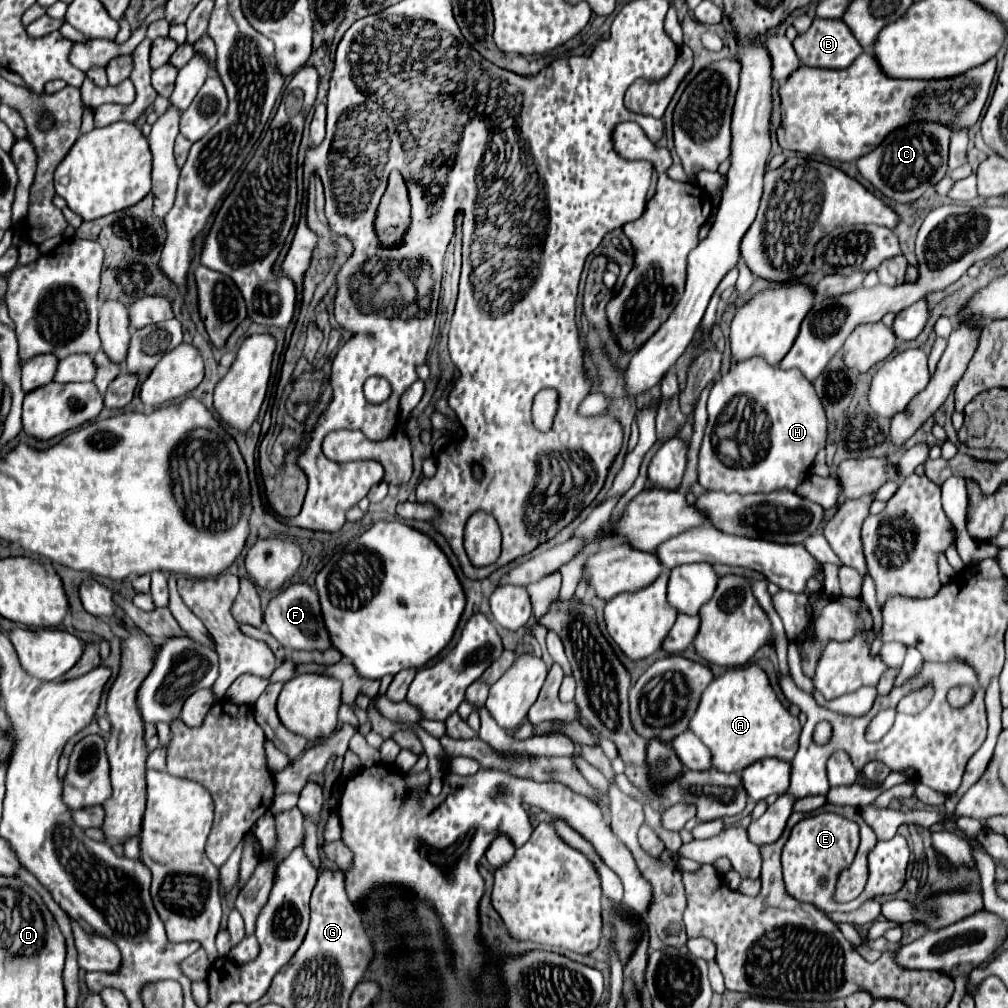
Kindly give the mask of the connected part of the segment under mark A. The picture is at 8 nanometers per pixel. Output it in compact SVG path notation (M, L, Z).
M751 664L745 668L729 668L709 684L689 722L689 730L711 750L713 768L729 774L741 772L761 758L791 762L799 748L801 724L777 700L767 674Z

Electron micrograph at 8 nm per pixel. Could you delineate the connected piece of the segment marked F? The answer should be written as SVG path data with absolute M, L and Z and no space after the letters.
M291 584L285 590L281 590L277 596L271 598L269 606L263 612L263 620L267 630L281 642L283 648L291 650L327 650L331 648L329 634L323 624L319 598L313 586L309 584Z

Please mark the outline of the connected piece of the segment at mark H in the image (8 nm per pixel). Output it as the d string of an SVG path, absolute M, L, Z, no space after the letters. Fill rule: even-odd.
M761 356L733 364L729 372L715 382L707 400L709 422L699 450L699 484L705 490L723 490L739 494L773 492L779 488L795 490L807 476L817 452L825 448L827 416L813 384L799 370L781 370L767 364Z

